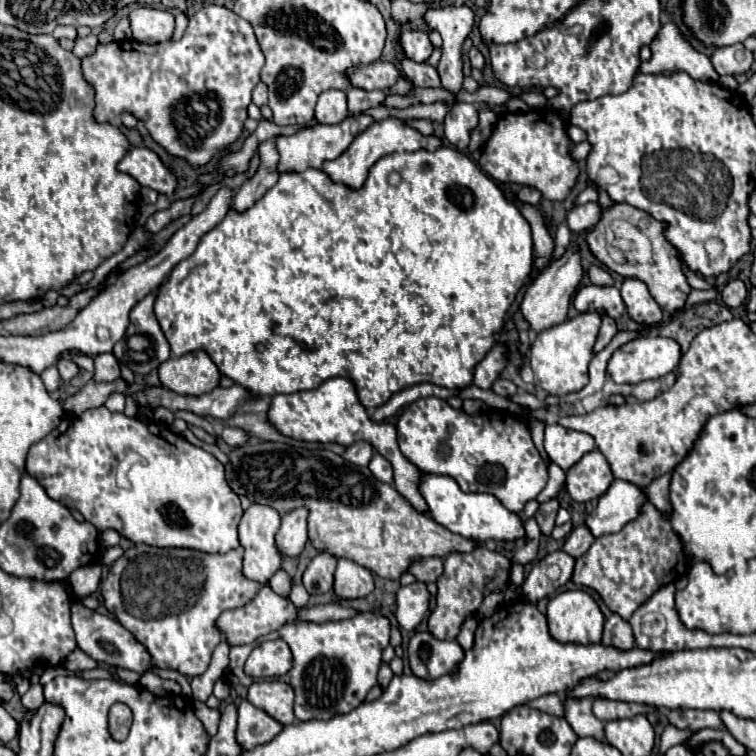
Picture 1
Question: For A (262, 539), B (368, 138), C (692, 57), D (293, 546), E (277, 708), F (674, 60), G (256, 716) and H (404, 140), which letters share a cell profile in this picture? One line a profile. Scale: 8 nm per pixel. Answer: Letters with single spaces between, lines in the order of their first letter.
A
B H
C F
D
E
G

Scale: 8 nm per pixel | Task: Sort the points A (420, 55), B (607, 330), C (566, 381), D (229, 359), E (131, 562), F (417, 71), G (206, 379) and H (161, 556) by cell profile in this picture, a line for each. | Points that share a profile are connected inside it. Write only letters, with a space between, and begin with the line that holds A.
A
B
C
D
E H
F
G

